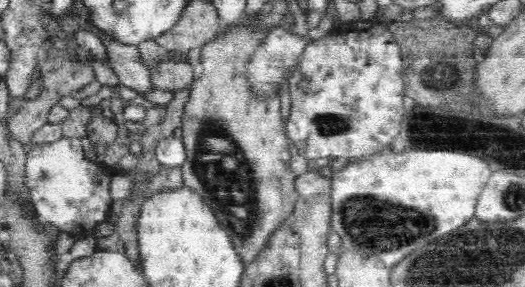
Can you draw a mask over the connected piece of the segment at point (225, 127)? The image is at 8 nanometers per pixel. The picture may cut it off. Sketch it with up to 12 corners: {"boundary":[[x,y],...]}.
{"boundary":[[268,30],[201,47],[185,187],[246,263],[299,199],[280,103],[246,59]]}

